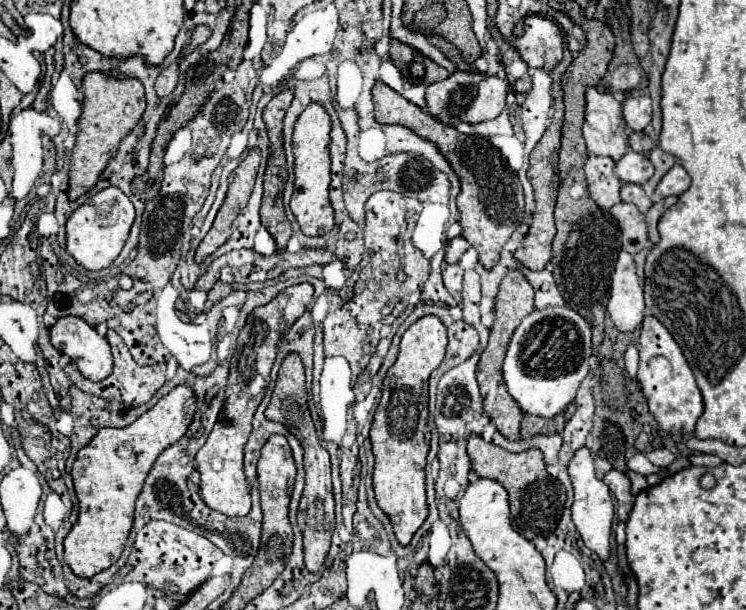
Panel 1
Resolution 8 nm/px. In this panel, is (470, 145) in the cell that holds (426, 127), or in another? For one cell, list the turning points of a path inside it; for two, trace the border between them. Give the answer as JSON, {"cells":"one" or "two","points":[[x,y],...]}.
{"cells":"one","points":[[462,145]]}

